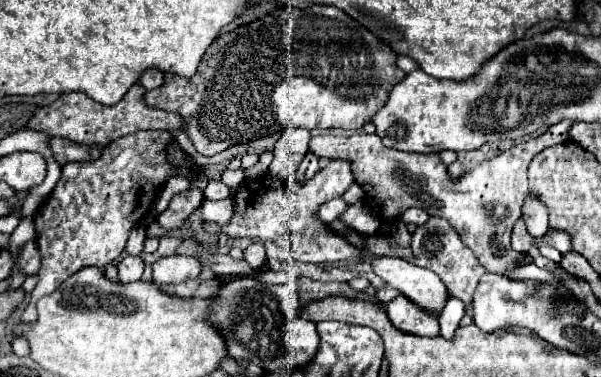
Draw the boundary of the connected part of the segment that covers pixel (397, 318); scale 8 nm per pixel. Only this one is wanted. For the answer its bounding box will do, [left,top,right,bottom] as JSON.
[386,296,440,336]

